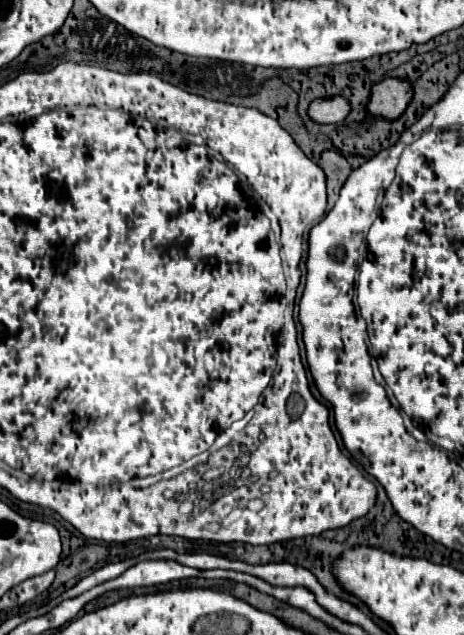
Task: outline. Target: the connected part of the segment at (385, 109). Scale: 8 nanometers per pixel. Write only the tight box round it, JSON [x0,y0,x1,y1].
[366,78,412,120]

